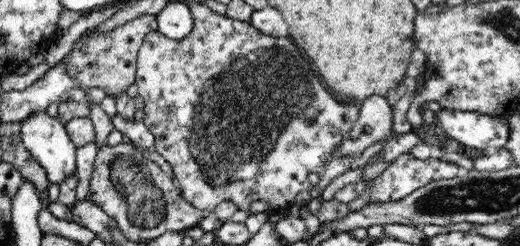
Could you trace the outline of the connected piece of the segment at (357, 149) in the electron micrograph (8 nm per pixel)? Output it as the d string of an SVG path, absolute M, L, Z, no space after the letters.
M370 95L360 102L360 115L352 126L348 139L338 148L333 157L359 155L376 141L392 139L392 108L381 95Z

